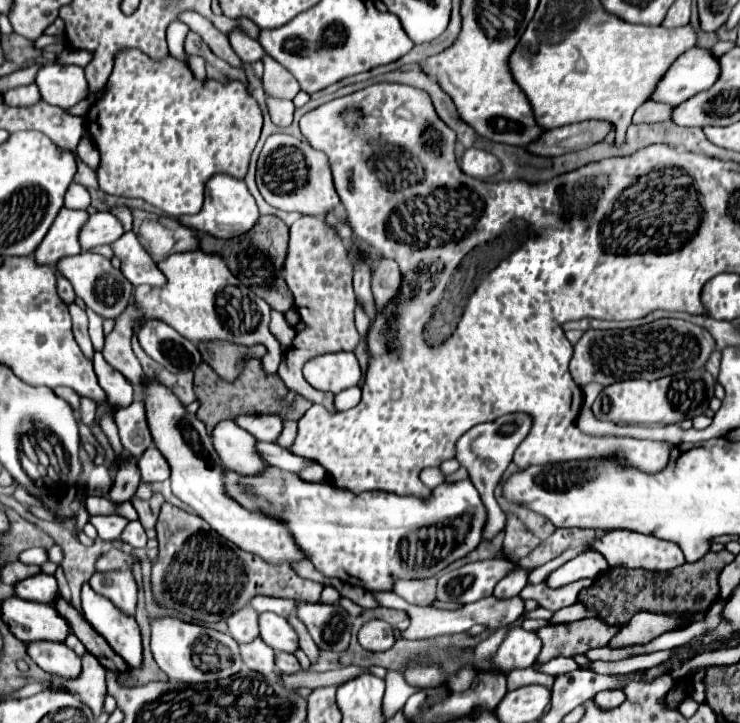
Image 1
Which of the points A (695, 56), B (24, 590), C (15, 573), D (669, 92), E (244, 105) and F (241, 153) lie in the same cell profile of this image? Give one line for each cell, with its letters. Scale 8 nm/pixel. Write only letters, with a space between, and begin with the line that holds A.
A D
B
C
E F

